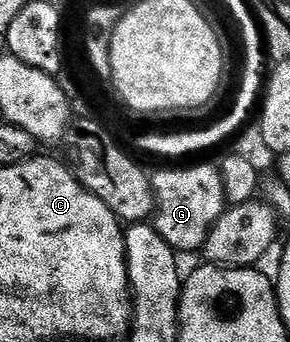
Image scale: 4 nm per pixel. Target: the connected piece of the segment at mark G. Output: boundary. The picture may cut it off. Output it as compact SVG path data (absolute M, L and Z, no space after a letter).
M196 163L193 167L168 167L165 171L152 171L152 194L154 196L154 226L157 233L177 252L199 252L208 239L208 230L214 226L226 210L224 186L220 168L213 163Z

